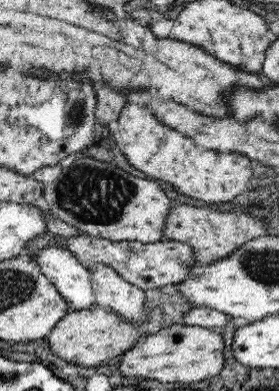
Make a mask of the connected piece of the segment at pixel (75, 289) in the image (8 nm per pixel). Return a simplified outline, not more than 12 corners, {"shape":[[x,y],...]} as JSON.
{"shape":[[58,245],[37,264],[69,310],[95,303],[90,271]]}

